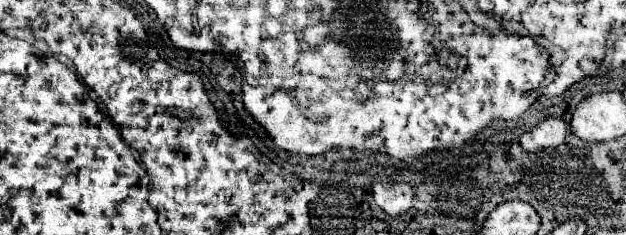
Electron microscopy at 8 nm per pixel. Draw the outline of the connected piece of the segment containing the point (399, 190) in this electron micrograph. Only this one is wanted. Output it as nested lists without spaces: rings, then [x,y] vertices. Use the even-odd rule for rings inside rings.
[[[374,182],[372,192],[376,204],[390,216],[400,216],[412,206],[414,190],[406,182]]]

